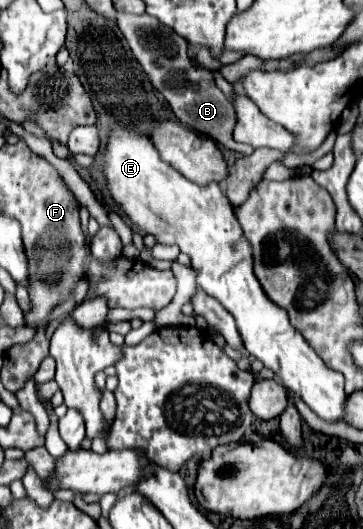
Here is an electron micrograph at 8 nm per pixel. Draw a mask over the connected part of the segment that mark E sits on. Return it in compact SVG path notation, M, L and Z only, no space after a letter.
M114 130L108 140L106 156L104 156L104 176L108 180L108 188L112 194L112 200L118 204L122 214L130 220L130 224L136 230L142 230L146 234L152 234L158 238L162 244L176 244L180 246L180 252L188 254L192 258L192 268L198 270L198 286L208 292L212 298L216 298L236 320L238 332L244 340L246 350L262 360L266 368L270 368L276 376L280 376L282 384L298 394L320 418L328 422L338 422L340 416L344 414L344 376L340 372L330 370L322 358L314 352L314 348L304 340L304 336L290 324L288 312L284 308L278 308L268 296L264 294L256 274L254 274L254 260L252 260L252 246L246 240L232 204L224 196L222 188L218 184L210 184L206 188L196 186L194 182L186 180L178 170L174 170L170 164L166 164L154 144L140 132L130 132L130 130Z

